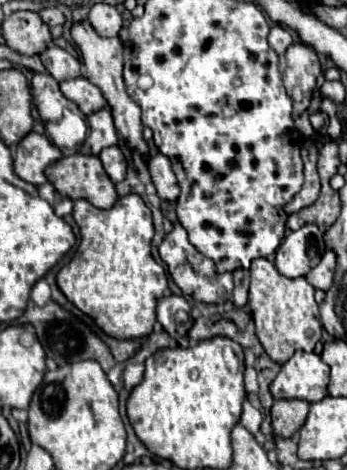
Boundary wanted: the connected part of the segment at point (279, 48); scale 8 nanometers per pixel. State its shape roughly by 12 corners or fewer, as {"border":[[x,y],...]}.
{"border":[[272,25],[268,43],[278,53],[292,45],[292,35],[282,25]]}

